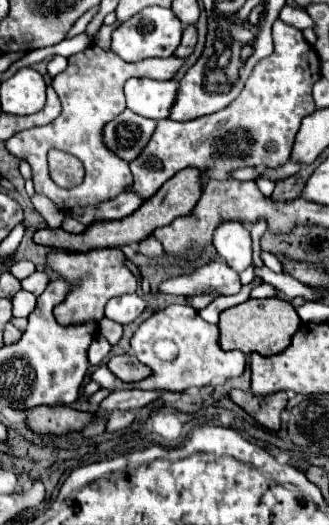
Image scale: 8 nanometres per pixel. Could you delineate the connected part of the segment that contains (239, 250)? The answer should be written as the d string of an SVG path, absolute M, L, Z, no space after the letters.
M222 222L214 232L214 248L236 272L246 270L252 264L252 240L242 222Z

